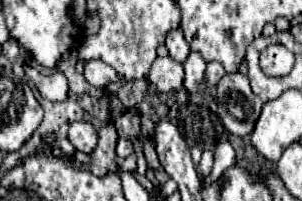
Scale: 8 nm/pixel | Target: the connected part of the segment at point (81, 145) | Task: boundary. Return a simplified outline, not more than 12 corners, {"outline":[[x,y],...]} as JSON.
{"outline":[[69,123],[67,139],[81,153],[97,147],[91,123]]}

